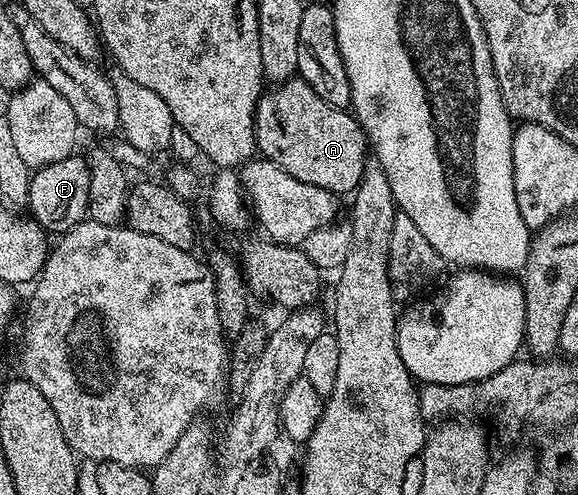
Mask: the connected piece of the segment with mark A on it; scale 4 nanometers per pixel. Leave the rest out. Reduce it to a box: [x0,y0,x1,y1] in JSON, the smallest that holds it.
[255,79,367,195]

